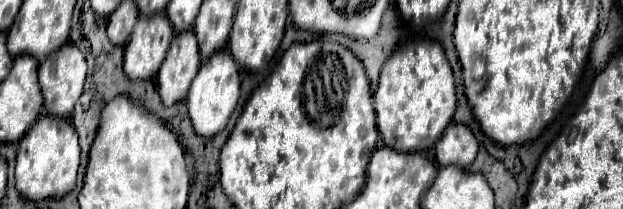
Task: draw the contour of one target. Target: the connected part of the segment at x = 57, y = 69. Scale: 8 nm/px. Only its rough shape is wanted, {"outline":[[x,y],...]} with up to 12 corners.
{"outline":[[74,44],[38,68],[44,110],[70,118],[86,80]]}

